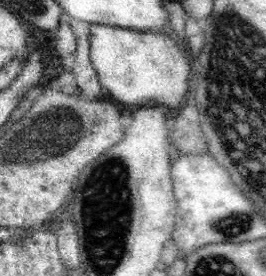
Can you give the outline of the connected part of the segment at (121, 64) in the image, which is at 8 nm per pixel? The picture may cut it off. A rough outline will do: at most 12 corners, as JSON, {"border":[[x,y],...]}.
{"border":[[91,26],[100,84],[133,111],[179,111],[188,53],[173,37]]}

